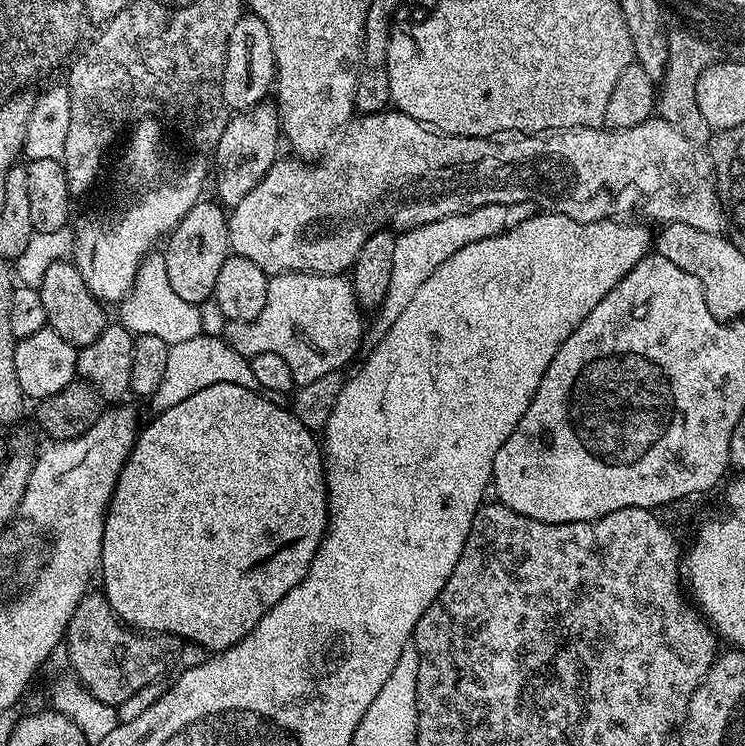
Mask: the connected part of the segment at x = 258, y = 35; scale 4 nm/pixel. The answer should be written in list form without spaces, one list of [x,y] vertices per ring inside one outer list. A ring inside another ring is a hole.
[[[241,14],[234,22],[234,31],[226,42],[226,62],[222,70],[222,98],[229,109],[243,110],[261,103],[264,96],[273,91],[276,78],[274,42],[270,42],[270,30],[262,18]]]

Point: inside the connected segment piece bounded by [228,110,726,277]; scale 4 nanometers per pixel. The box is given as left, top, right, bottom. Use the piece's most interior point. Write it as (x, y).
(387, 168)

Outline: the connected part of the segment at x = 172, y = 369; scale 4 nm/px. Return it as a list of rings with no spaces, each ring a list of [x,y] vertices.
[[[201,333],[194,338],[190,338],[189,341],[169,345],[165,377],[162,378],[162,383],[158,390],[152,397],[149,397],[148,404],[150,404],[153,413],[159,414],[172,406],[176,406],[179,402],[185,401],[186,398],[196,394],[199,390],[204,390],[207,386],[217,385],[218,382],[230,382],[238,386],[245,386],[245,388],[252,391],[259,389],[258,379],[255,377],[247,357],[236,352],[229,345],[227,339]]]

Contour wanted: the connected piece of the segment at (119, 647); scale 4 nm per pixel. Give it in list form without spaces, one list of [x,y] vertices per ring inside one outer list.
[[[92,590],[78,602],[68,623],[66,648],[71,671],[98,702],[119,706],[138,690],[157,683],[180,656],[182,641],[166,632],[138,632],[119,620],[103,591]]]

